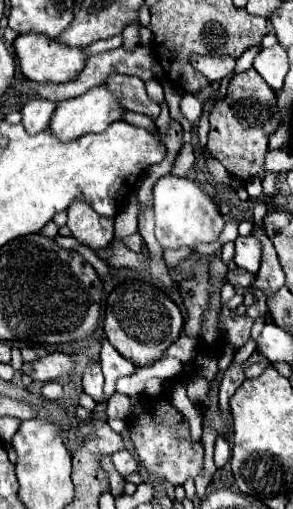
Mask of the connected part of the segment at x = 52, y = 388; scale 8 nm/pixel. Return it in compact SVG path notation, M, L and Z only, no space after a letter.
M51 381L51 383L45 383L43 385L43 397L47 399L53 399L53 401L61 401L65 397L65 391L63 391L63 385L57 383L57 381Z

